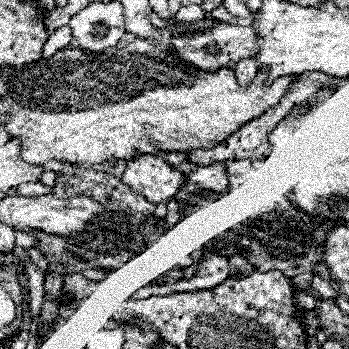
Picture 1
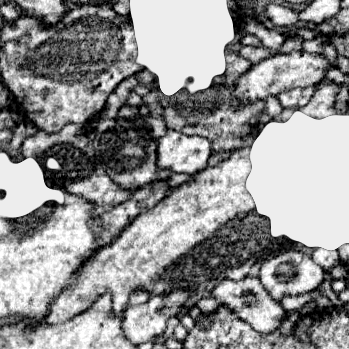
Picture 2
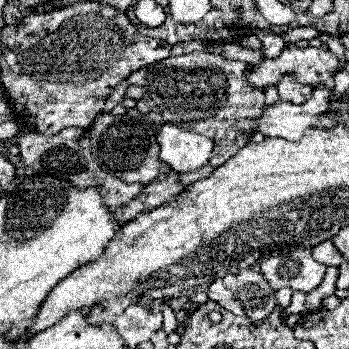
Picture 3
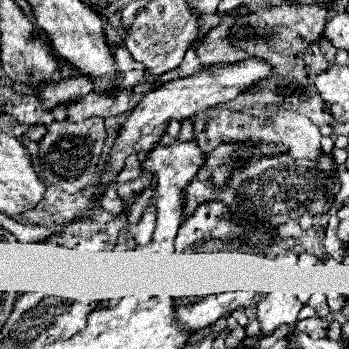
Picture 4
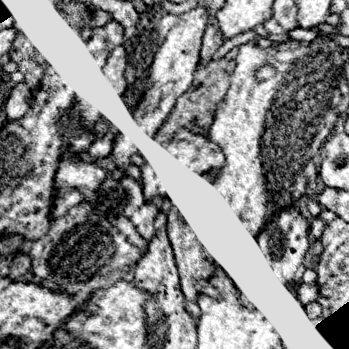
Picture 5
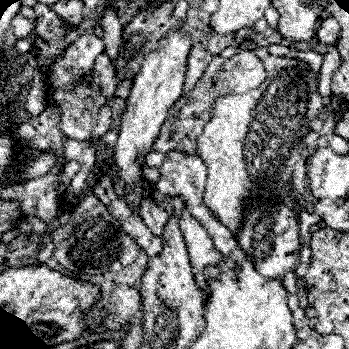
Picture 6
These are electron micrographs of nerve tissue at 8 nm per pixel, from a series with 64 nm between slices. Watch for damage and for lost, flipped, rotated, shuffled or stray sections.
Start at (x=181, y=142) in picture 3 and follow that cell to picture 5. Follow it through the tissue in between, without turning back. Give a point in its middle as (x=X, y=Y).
(x=188, y=155)

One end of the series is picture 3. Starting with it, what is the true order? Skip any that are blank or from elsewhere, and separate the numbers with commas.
3, 2, 1, 5, 6, 4

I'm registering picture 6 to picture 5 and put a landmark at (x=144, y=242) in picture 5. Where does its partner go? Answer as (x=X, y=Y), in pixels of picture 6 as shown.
(x=152, y=237)

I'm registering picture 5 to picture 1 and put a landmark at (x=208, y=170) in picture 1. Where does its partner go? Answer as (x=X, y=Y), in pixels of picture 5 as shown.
(x=148, y=217)

